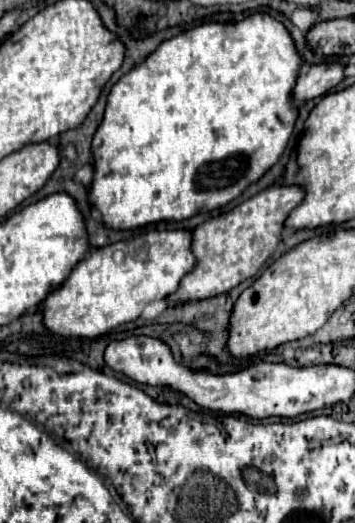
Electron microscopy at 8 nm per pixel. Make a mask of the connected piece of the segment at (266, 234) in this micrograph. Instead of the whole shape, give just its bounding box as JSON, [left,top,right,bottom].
[169,185,305,303]

